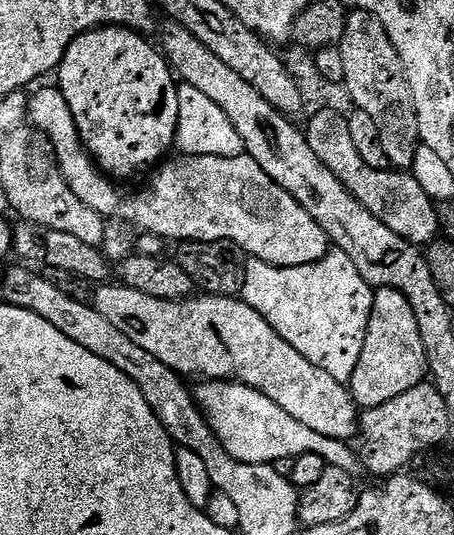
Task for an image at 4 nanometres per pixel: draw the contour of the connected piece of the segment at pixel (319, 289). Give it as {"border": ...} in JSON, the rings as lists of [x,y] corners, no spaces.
{"border":[[[332,249],[323,259],[308,265],[277,267],[247,258],[240,298],[245,301],[300,357],[308,357],[316,369],[324,369],[336,381],[349,384],[356,361],[364,350],[368,317],[372,317],[375,288],[360,277],[348,253]]]}

